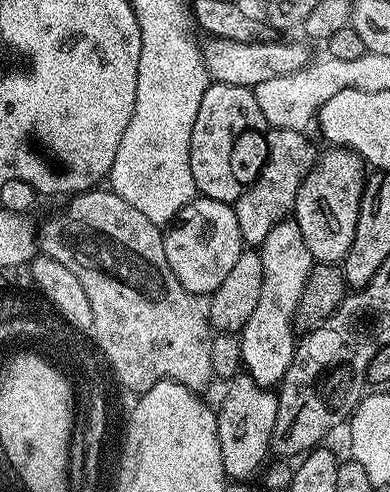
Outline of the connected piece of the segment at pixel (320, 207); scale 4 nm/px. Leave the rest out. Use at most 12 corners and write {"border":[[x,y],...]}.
{"border":[[335,146],[298,190],[294,219],[316,264],[354,242],[366,165]]}

